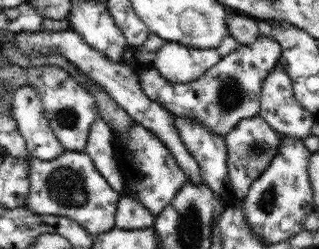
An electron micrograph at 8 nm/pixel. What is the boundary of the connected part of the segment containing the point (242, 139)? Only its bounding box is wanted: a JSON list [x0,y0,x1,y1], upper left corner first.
[224,115,281,200]

